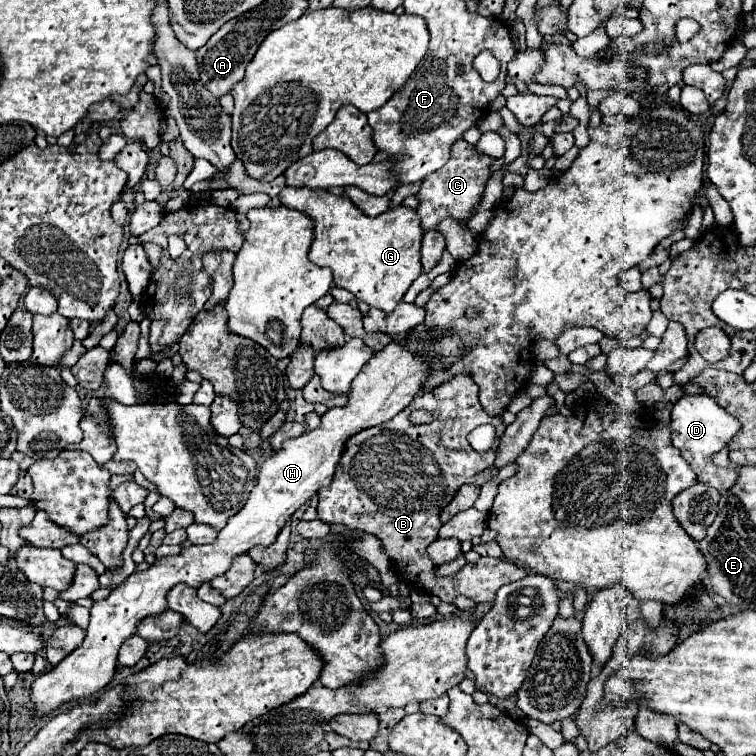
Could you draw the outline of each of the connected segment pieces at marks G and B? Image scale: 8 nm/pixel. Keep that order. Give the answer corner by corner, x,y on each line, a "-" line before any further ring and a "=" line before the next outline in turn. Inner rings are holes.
290,186
280,192
280,200
286,208
300,210
314,222
314,240
308,252
310,262
332,268
334,284
352,292
368,306
392,312
402,302
410,284
422,274
420,244
424,232
412,208
398,206
370,218
344,196
=
458,374
452,380
444,382
442,386
434,388
432,392
424,392
418,398
414,398
414,402
410,406
406,406
400,414
396,414
390,422
362,430
346,442
346,450
340,458
340,464
336,468
336,476
334,476
332,484
318,492
318,496
320,496
318,518
326,524
344,524
350,530
368,532
368,534
376,536
382,544
388,544
384,548
384,552
390,558
392,572
398,574
400,582
408,582
426,594
434,594
442,602
452,602
456,596
462,596
462,594
468,596
470,600
474,600
476,604
490,602
490,600
494,600
500,586
524,578
526,576
524,568
508,562
506,558
486,556
481,557
476,564
466,564
466,568
454,576
436,576
434,574
436,566
428,558
426,548
430,546
432,540
436,540
438,528
442,526
440,512
452,502
458,488
462,484
470,484
478,472
494,466
496,450
500,444
500,434
504,432
504,428
506,428
506,424
502,422
502,416
488,416
486,410
480,406
478,386
472,382
472,376
-
418,408
432,412
436,416
436,420
426,426
410,424
408,416
412,410
418,410
-
480,424
492,424
496,428
494,448
488,452
482,452
482,454
476,452
466,440
466,436

